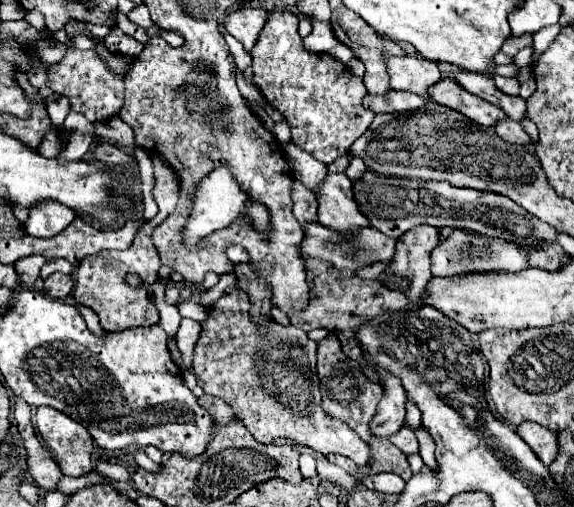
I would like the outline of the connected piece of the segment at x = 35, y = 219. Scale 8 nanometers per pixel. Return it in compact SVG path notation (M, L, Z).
M42 201L30 209L30 217L24 223L24 229L32 237L48 239L62 233L72 223L72 219L76 219L76 213L72 213L68 207L56 201Z

